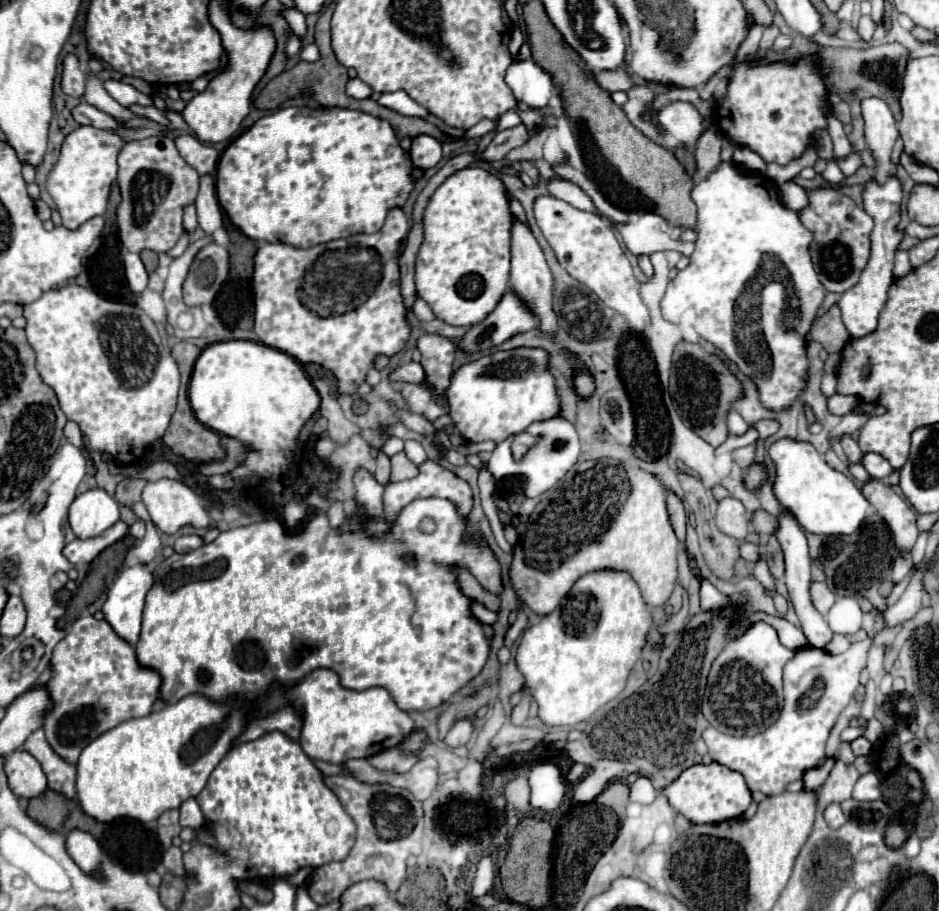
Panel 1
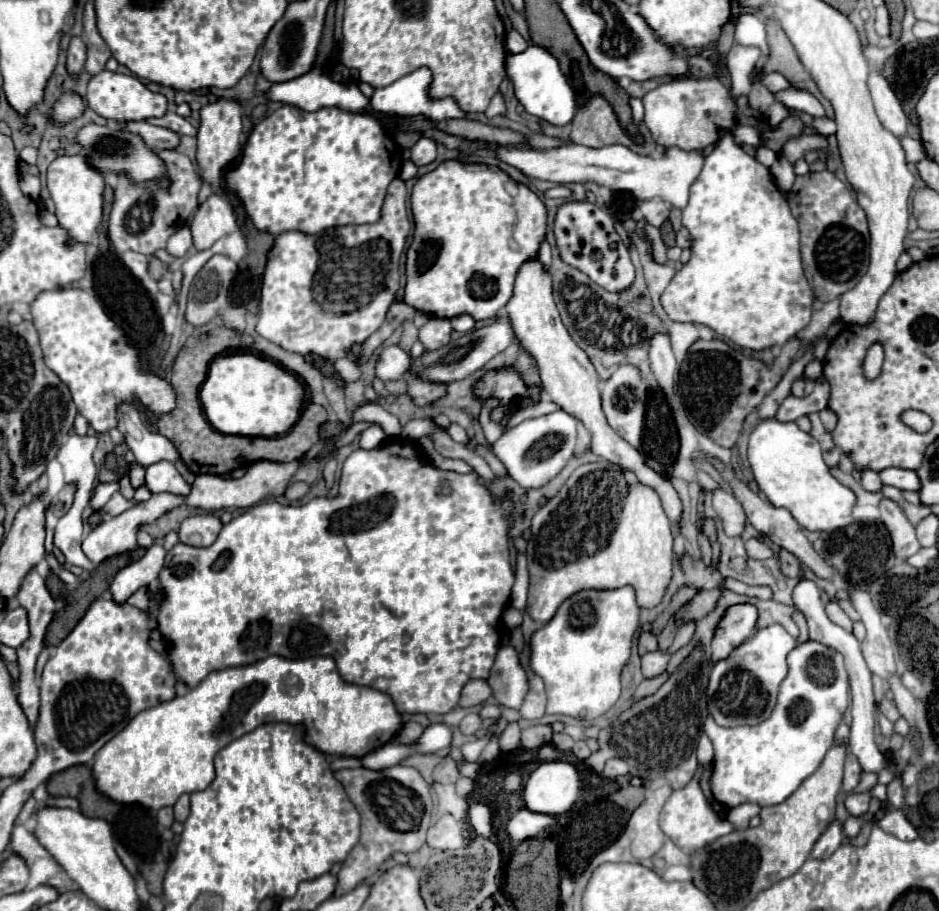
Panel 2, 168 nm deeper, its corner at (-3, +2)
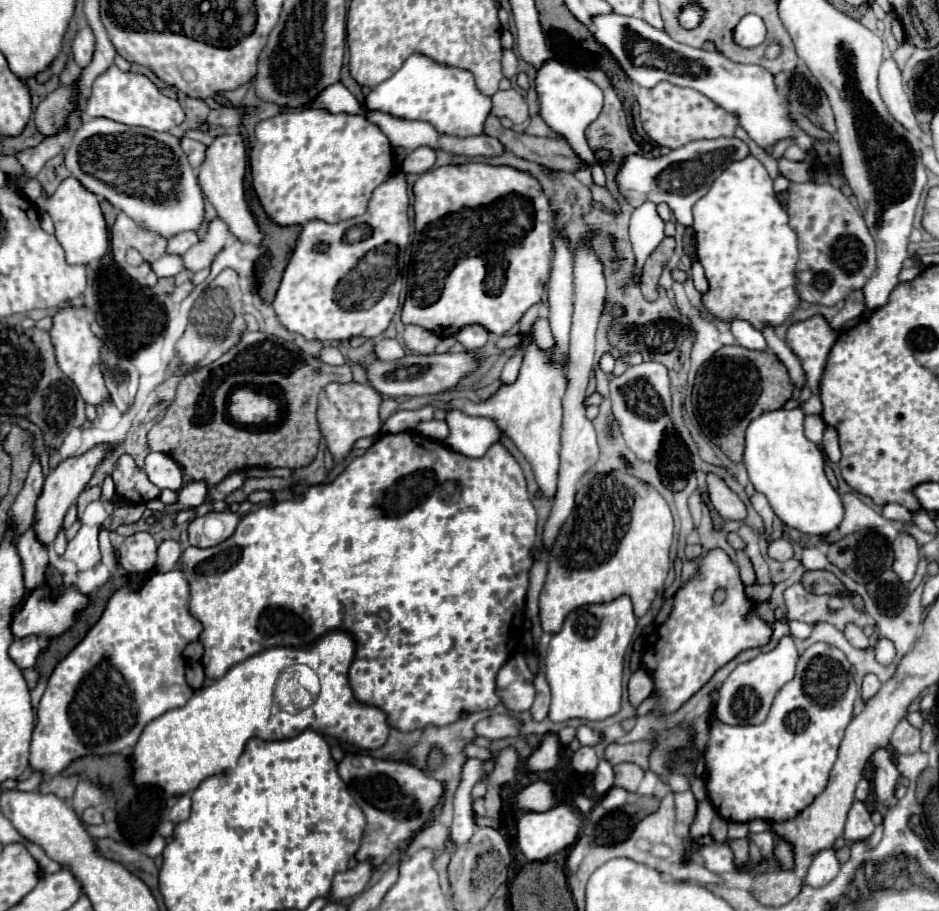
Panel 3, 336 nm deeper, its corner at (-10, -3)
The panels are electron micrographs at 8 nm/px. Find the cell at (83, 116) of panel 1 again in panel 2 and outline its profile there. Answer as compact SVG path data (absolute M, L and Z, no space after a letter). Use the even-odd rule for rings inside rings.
M140 121L140 123L130 123L130 125L124 125L126 129L130 129L130 133L138 133L148 145L154 145L156 149L176 149L180 145L180 135L170 131L170 129L164 129L164 127L156 127L156 125L150 125L146 121Z

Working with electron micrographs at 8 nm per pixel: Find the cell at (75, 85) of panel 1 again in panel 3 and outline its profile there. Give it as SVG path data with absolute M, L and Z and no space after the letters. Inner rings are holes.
M83 26L77 32L77 36L73 40L73 46L71 46L73 48L73 60L81 68L85 68L91 62L91 58L93 58L93 46L95 46L95 38L93 38L91 28L89 26Z

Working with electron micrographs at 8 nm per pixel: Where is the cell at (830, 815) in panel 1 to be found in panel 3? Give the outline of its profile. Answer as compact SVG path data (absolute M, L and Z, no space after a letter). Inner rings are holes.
M827 848L823 852L819 852L813 860L813 864L809 866L809 872L805 876L805 882L809 886L825 886L827 882L831 882L837 874L839 874L839 860L835 856L835 850L833 848Z

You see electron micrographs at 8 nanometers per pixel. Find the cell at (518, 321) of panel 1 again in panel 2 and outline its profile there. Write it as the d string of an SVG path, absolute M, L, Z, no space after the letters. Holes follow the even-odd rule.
M498 317L494 325L474 329L472 333L462 335L456 341L450 341L448 345L434 349L434 351L424 351L420 357L410 361L408 375L418 375L420 379L428 383L452 383L452 381L462 381L474 371L482 369L494 355L504 351L510 343L514 341L514 331L510 329L510 319L508 317Z

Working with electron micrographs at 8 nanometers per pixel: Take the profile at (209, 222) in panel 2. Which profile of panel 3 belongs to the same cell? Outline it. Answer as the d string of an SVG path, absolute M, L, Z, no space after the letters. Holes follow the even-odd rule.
M213 218L207 224L207 232L205 236L191 246L185 254L183 254L183 264L187 270L197 272L203 268L209 268L211 262L215 260L215 256L223 250L223 246L233 238L233 234L229 234L229 228L225 226L225 222L221 222L221 218Z

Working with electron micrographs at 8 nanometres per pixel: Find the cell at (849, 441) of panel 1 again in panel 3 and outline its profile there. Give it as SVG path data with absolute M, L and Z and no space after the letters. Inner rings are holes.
M887 502L885 506L881 506L881 514L889 520L903 520L903 522L911 522L911 512L905 510L905 506L897 504L897 502Z

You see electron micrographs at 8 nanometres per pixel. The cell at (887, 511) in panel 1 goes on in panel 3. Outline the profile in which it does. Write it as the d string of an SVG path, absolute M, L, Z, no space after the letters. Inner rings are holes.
M899 532L893 542L893 552L895 552L893 570L899 574L901 582L909 582L915 576L919 564L919 546L915 538L907 532Z

